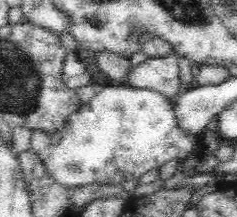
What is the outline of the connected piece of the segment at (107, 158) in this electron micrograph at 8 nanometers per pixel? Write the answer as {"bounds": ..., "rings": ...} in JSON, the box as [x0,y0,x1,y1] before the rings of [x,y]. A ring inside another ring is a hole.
{"bounds":[30,84,203,188],"rings":[[[124,84],[103,87],[54,132],[33,130],[30,147],[34,154],[38,155],[42,166],[46,167],[46,175],[50,175],[54,183],[72,188],[92,186],[96,183],[121,185],[126,180],[141,182],[147,172],[158,171],[162,165],[172,160],[179,164],[189,157],[203,156],[201,136],[188,136],[180,131],[174,117],[174,105],[169,97],[150,89],[128,87]]]}

